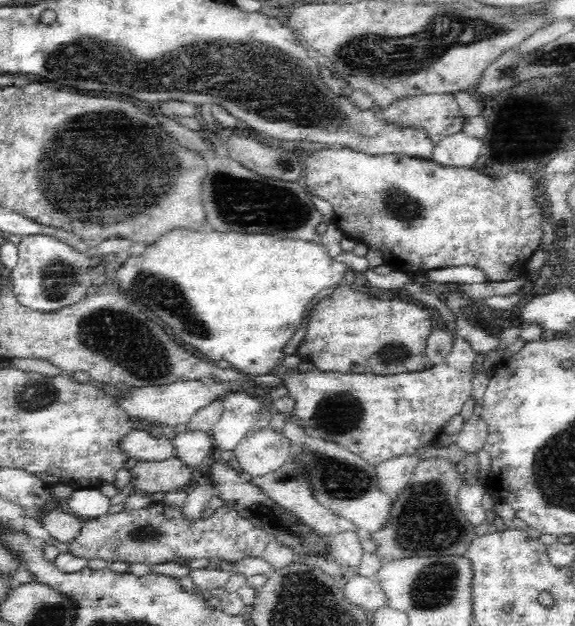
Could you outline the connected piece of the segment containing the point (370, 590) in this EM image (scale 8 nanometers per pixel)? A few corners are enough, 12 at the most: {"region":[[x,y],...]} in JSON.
{"region":[[379,574],[355,575],[343,585],[348,601],[365,610],[388,604]]}

